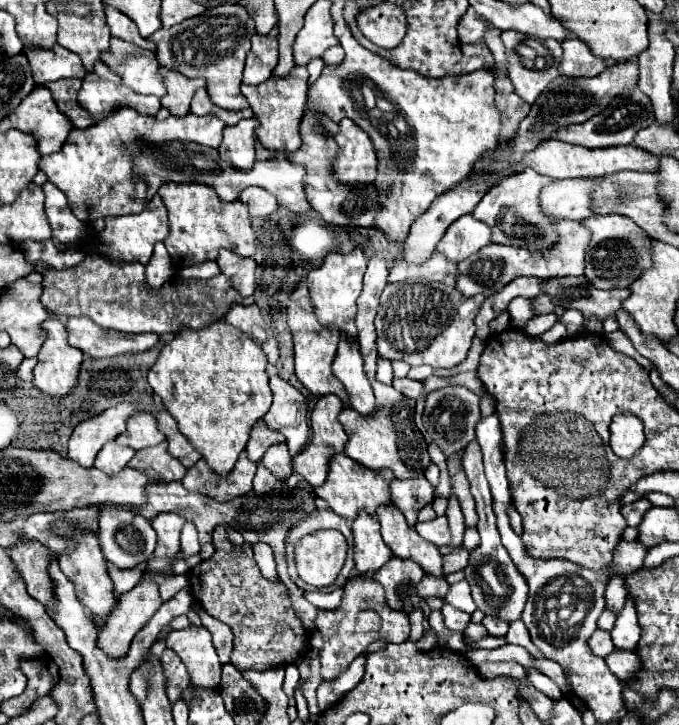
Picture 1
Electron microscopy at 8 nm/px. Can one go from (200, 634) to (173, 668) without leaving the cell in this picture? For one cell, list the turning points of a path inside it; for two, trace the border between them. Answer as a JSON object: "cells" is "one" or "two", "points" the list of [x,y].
{"cells":"two","points":[[166,648],[171,648],[178,654],[189,673],[191,685],[184,691],[181,699]]}

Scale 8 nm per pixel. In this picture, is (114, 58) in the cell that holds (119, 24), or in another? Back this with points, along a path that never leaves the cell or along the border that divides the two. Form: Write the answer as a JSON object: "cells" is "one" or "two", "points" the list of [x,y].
{"cells":"two","points":[[111,37],[121,38],[122,40],[133,42],[134,44],[136,44],[137,47],[155,53]]}

